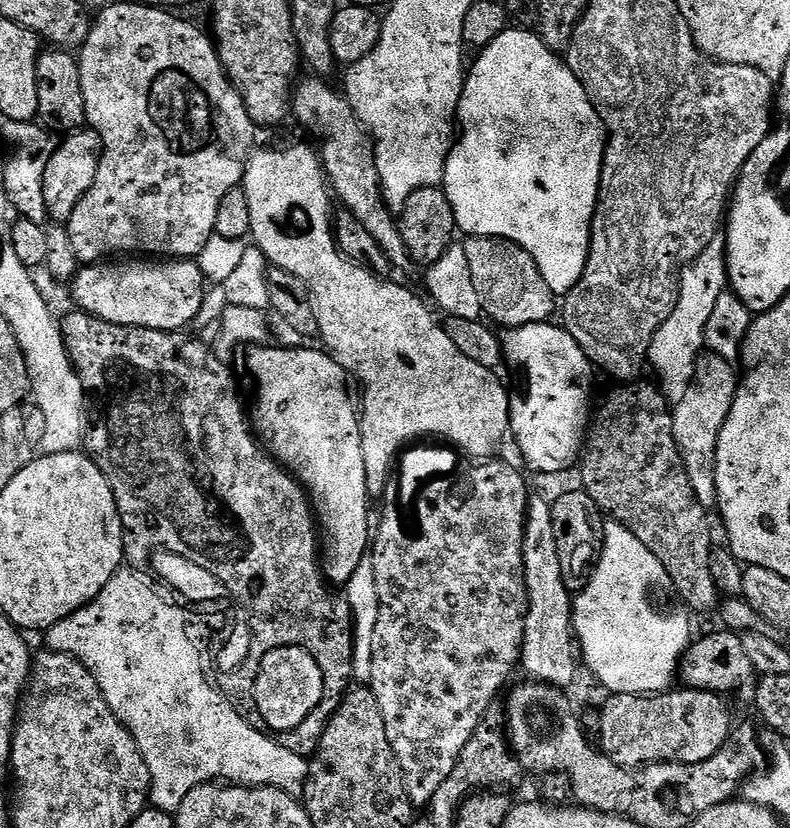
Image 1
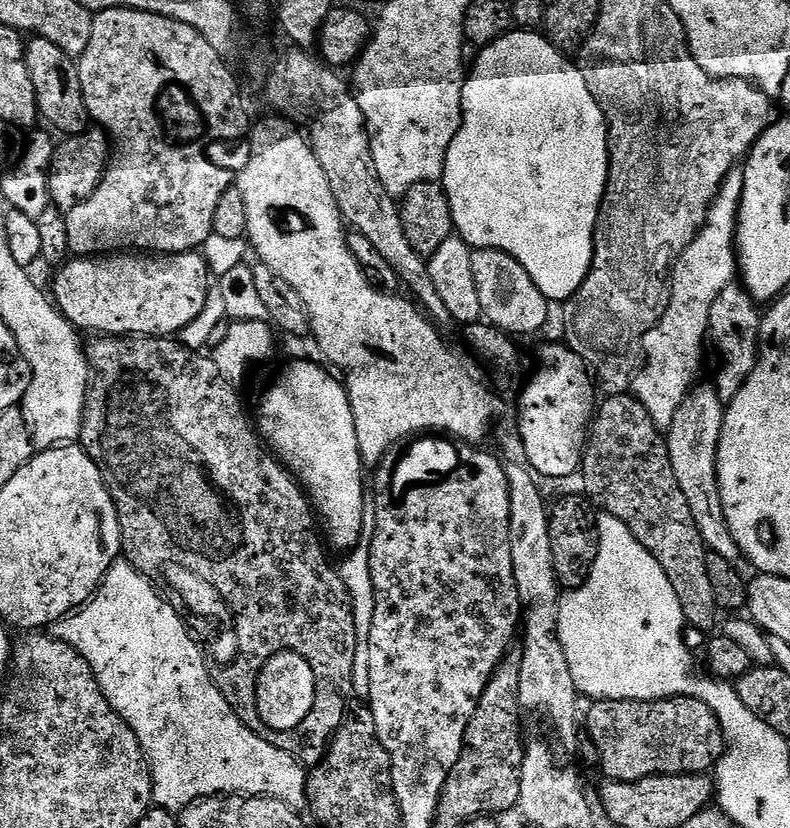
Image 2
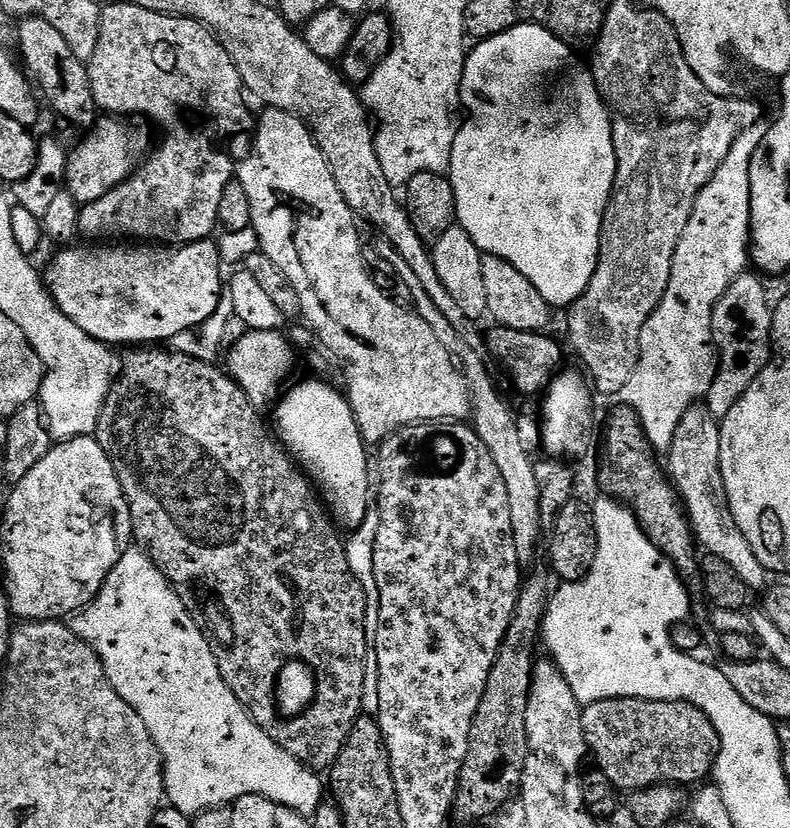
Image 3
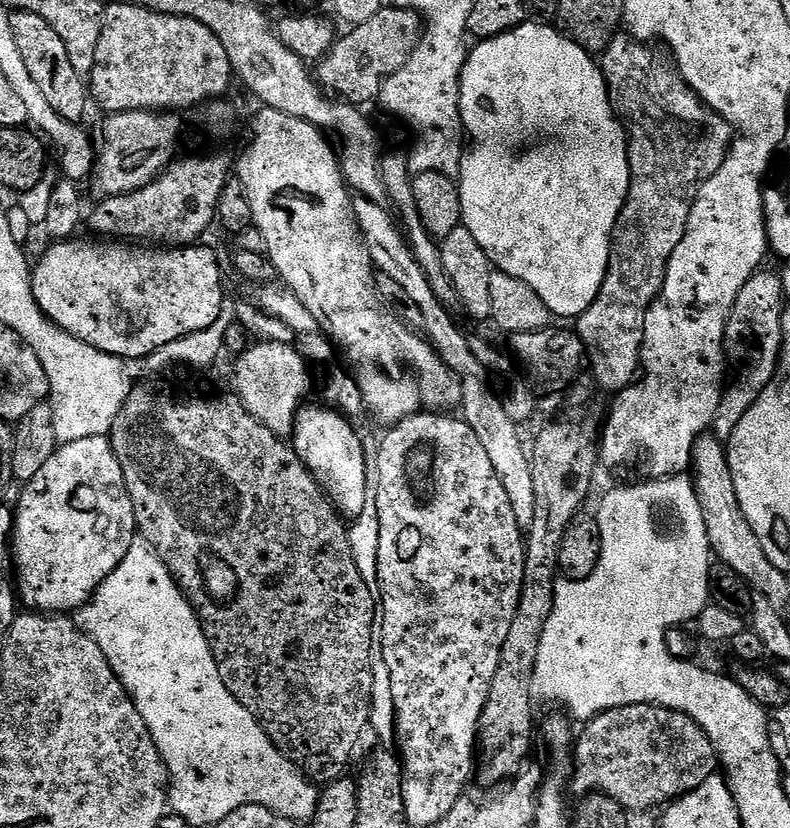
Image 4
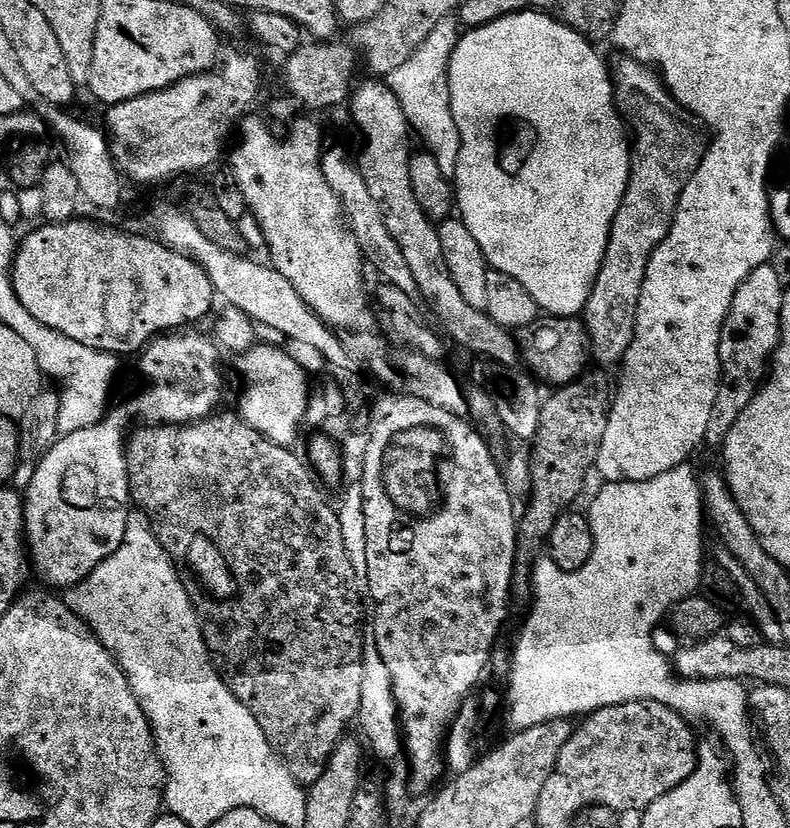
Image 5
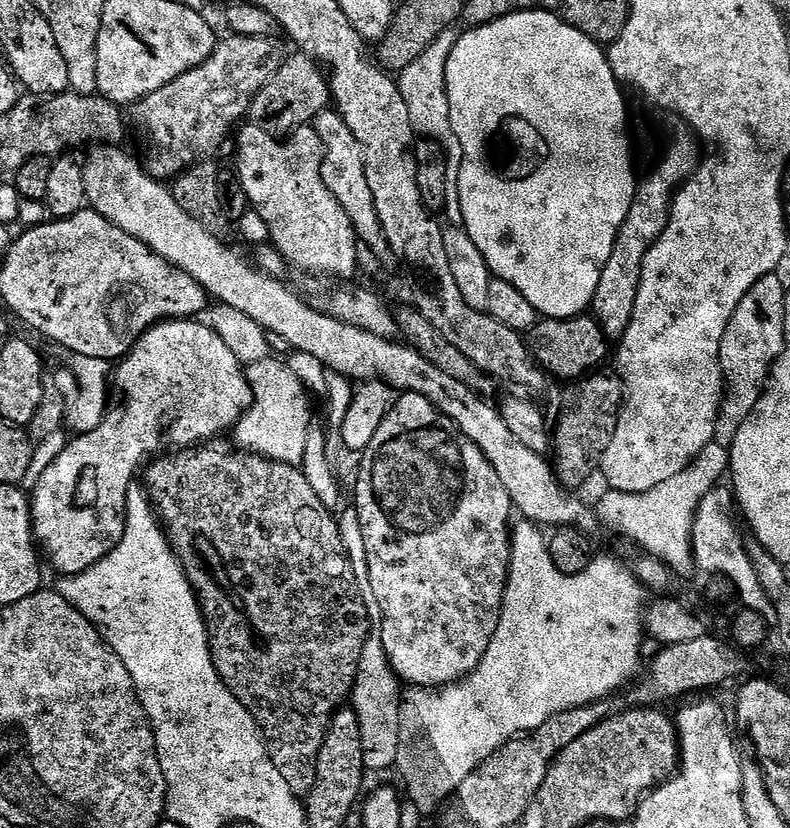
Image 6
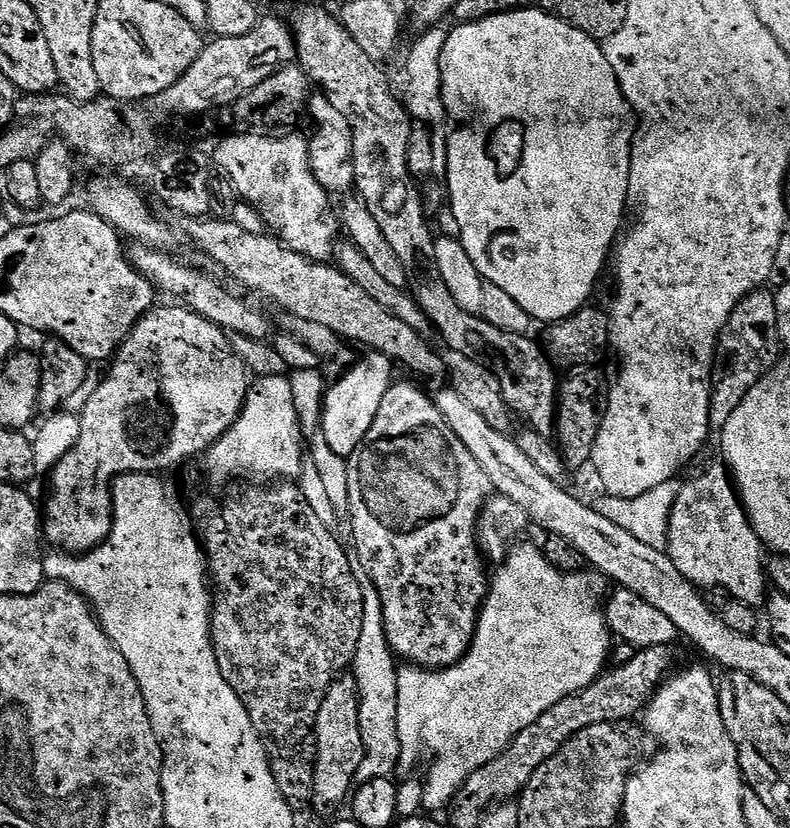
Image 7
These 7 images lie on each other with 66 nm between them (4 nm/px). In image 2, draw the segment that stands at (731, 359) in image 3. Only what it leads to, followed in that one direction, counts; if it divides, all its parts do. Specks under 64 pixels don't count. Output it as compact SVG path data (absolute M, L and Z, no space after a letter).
M731 284L722 289L710 308L707 343L716 348L723 365L719 368L714 387L725 404L732 401L742 388L759 360L759 334L762 319L755 300L741 285Z

